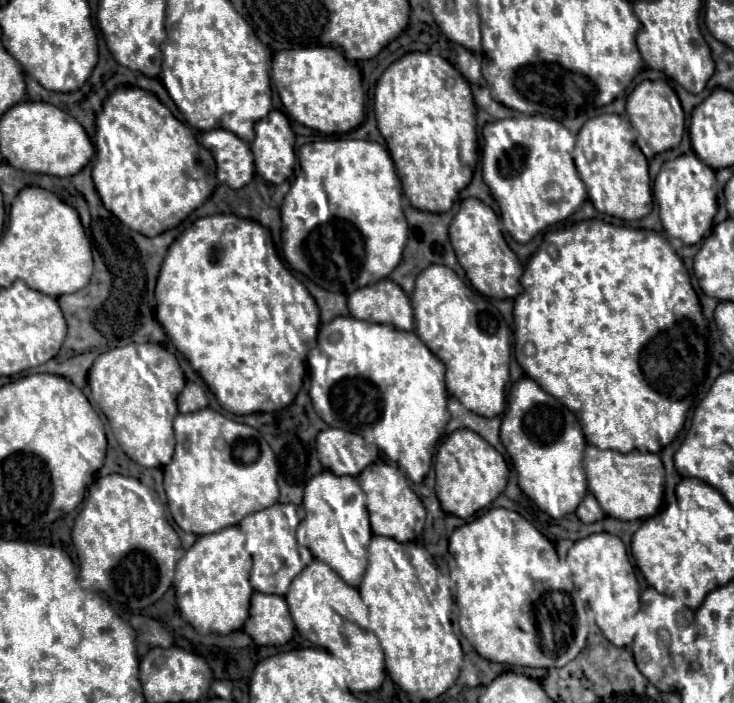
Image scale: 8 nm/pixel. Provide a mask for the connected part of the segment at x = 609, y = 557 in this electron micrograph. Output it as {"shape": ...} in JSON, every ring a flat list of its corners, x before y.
{"shape":[[610,533,588,535,570,547,566,561,572,569,576,587,588,597,588,605,596,613,596,623,606,639,616,647,634,645,644,613,640,613,640,585,620,537]]}

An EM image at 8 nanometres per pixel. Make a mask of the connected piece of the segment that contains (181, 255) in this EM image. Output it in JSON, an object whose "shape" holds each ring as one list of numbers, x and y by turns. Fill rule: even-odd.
{"shape":[[238,215,200,217,170,245,164,259,166,265,162,265,156,283,156,319,162,321,176,349,200,373,218,403,234,415,280,411,292,403,307,374,308,353,316,347,320,309,282,261,269,231],[280,303,286,303,286,319,280,315]]}

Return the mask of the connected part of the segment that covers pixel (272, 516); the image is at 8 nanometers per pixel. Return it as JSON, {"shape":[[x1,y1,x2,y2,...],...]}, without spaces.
{"shape":[[276,503,272,507,256,511,248,517,244,517,238,527,246,535,246,549,252,555,252,571,250,571,252,587,260,593,286,595,290,581,304,569,304,565,300,561,300,555,298,555,296,535,288,527,288,521,282,513,282,507]]}

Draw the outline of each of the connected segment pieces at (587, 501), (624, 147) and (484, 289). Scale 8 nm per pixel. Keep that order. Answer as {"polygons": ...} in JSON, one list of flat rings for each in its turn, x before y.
{"polygons":[[[590,493,584,497,584,501,580,503,580,507,576,509,576,515,580,517,582,523,596,523,596,521,602,521,606,517,604,511,600,509,596,497,590,495]],[[604,113,588,119,582,125,582,129,574,135,576,141,570,153,576,171,584,181,586,201,592,201,600,213,608,213,624,221,642,219,652,211,648,161,636,145,636,134,626,115]],[[470,197,460,203,460,211,454,215,450,223,450,243,456,251,458,263,466,271,466,277,470,279,476,291,492,299,508,299,520,295,522,263,516,257,516,253,508,247,502,235,502,223,498,215,480,199]]]}

